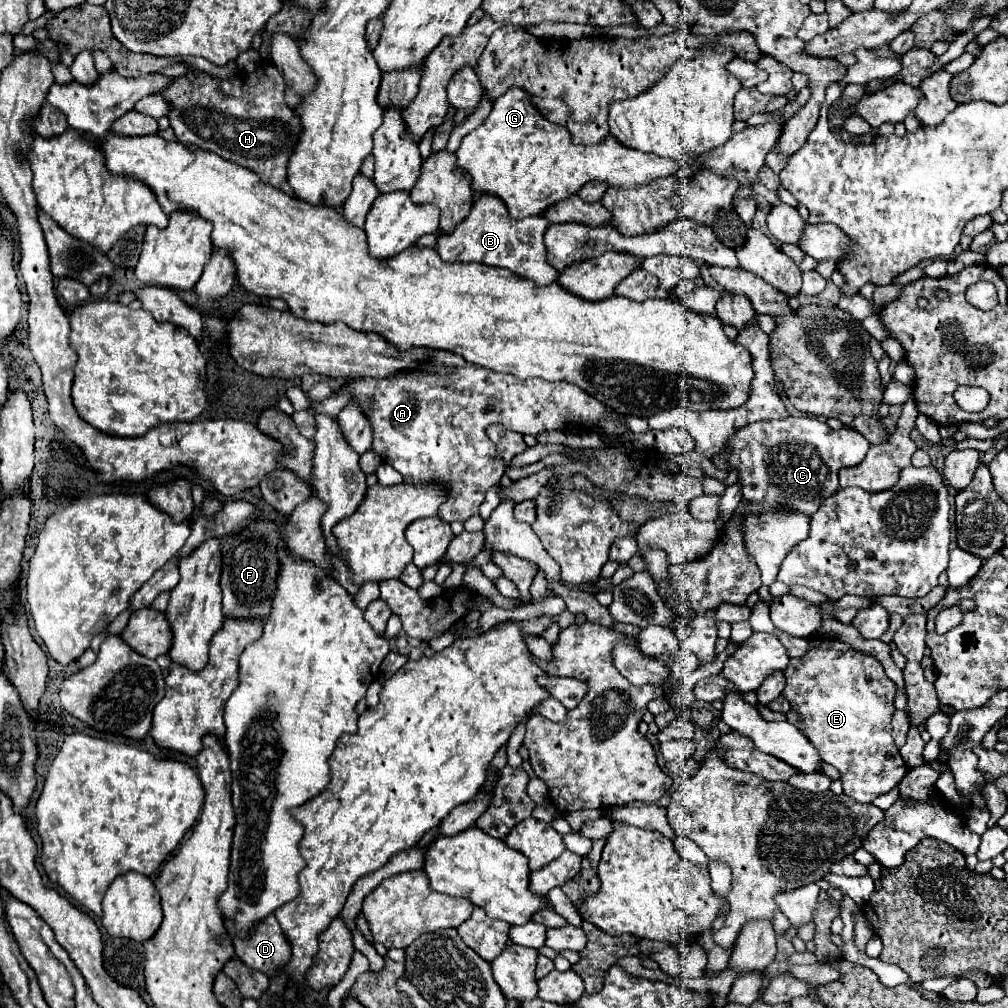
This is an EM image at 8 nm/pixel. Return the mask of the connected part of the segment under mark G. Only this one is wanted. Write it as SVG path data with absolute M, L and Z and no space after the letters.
M508 88L506 94L494 100L490 116L484 120L482 126L472 130L470 134L464 136L458 152L458 166L470 172L472 176L472 190L474 192L488 192L496 194L502 198L502 202L508 206L508 212L512 218L526 218L526 216L536 216L542 214L550 204L556 204L572 194L576 194L582 184L600 180L606 182L608 186L616 188L640 188L644 184L652 184L658 178L672 176L682 168L680 160L674 158L662 158L652 152L640 152L634 148L628 148L616 140L616 136L608 134L602 142L594 146L584 146L584 144L574 144L572 134L568 128L550 122L544 118L538 108L531 102L531 96L520 88Z

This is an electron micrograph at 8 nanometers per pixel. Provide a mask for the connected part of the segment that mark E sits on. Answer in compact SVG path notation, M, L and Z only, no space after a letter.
M808 638L808 642L810 650L802 658L792 658L792 664L788 664L788 670L784 670L786 688L782 690L782 696L790 702L786 720L792 722L812 742L824 762L840 770L846 796L856 802L872 802L880 794L890 792L908 772L908 766L904 764L892 740L890 726L890 718L896 712L896 686L884 674L884 668L876 658L856 652L838 640Z

